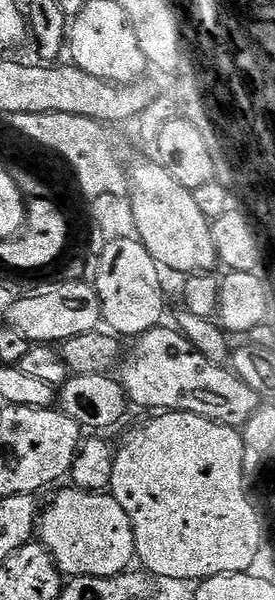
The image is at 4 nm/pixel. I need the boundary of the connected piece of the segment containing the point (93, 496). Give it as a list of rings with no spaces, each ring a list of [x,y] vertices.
[[[62,490],[50,503],[45,503],[36,527],[37,537],[54,557],[63,575],[70,578],[111,578],[125,574],[135,561],[132,524],[109,492]]]

